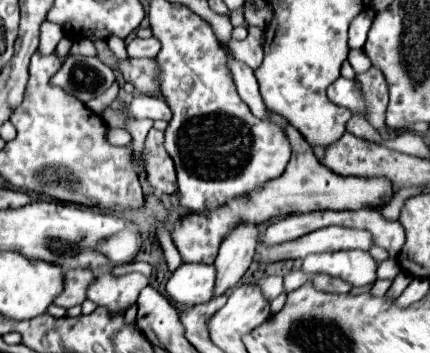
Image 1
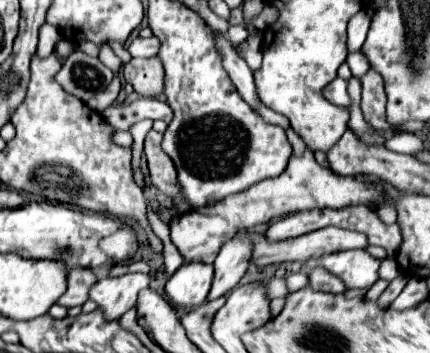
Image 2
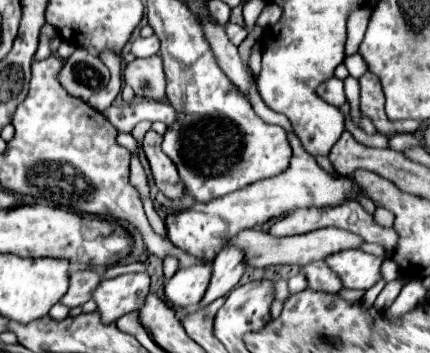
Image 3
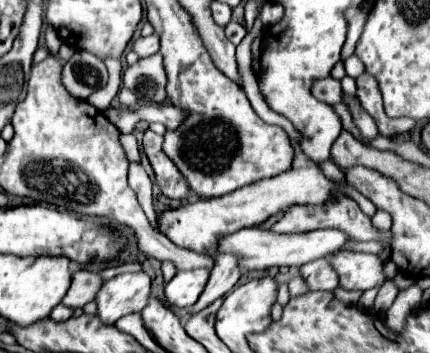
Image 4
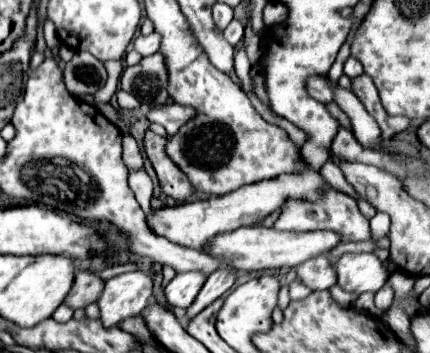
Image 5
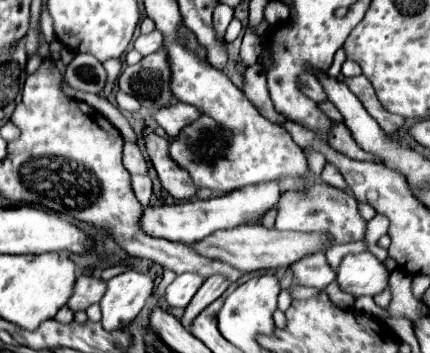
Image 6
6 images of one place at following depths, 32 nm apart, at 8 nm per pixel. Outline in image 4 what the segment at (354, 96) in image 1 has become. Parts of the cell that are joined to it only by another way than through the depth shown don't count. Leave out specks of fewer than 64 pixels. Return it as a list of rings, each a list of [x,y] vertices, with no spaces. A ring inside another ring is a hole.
[[[320,78],[320,80],[314,80],[312,82],[312,96],[326,102],[326,104],[336,104],[340,102],[340,94],[342,94],[342,88],[340,88],[340,82],[334,80],[334,78]]]

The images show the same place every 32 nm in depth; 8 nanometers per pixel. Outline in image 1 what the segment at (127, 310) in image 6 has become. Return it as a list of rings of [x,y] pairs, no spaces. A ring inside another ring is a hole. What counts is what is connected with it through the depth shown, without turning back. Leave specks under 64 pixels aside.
[[[126,274],[126,276],[100,276],[88,288],[88,300],[106,308],[110,316],[126,312],[138,298],[140,290],[148,286],[148,278],[142,274]]]

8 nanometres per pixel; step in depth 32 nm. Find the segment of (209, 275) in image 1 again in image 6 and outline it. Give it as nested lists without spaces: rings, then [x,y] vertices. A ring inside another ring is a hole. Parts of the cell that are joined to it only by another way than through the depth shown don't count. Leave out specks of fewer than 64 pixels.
[[[180,274],[176,276],[176,280],[166,288],[166,302],[170,306],[176,306],[176,308],[186,308],[188,302],[192,300],[192,296],[196,294],[196,290],[200,288],[204,280],[196,274]]]

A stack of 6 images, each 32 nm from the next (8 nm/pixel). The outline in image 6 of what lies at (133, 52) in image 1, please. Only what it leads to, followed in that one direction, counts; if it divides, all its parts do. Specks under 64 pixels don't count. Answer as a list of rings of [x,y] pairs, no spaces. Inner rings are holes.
[[[152,30],[150,34],[142,34],[142,36],[138,36],[138,38],[134,40],[134,48],[136,48],[142,56],[160,50],[162,44],[164,44],[164,36],[160,34],[160,30]]]

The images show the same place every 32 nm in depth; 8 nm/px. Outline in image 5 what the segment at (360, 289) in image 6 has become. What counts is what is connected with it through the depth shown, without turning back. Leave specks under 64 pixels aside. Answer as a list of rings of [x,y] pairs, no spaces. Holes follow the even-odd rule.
[[[344,254],[338,264],[338,286],[346,292],[378,292],[386,280],[388,270],[386,264],[378,260],[376,254]]]

